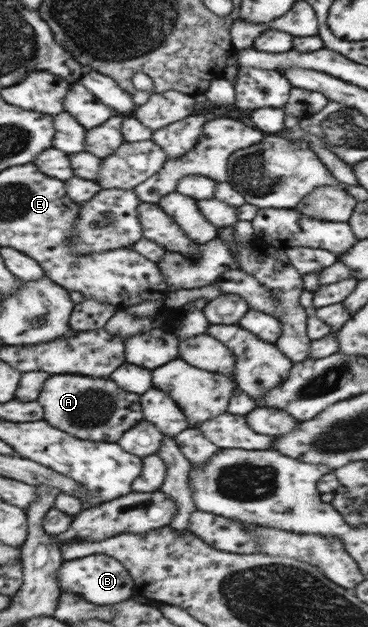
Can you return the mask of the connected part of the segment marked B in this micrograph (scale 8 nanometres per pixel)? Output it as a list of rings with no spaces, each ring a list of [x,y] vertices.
[[[90,555],[76,560],[64,560],[56,578],[62,591],[82,595],[84,600],[95,606],[113,605],[122,602],[138,592],[133,578],[121,562],[108,555]]]

